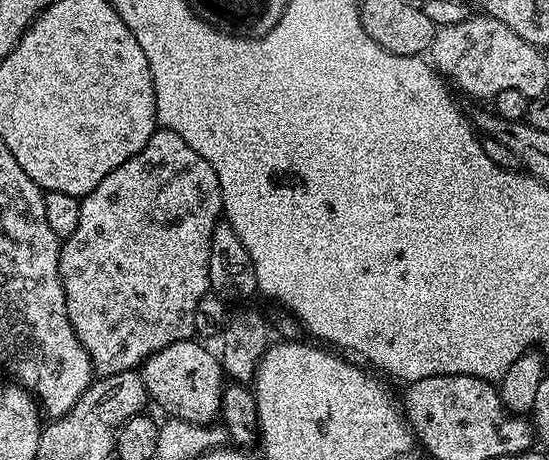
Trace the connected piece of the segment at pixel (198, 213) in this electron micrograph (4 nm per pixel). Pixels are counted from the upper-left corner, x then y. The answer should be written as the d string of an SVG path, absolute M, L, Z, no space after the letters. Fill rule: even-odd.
M155 128L154 134L144 143L144 147L132 159L120 163L116 171L112 171L100 182L91 193L81 198L80 227L72 231L72 235L61 242L58 250L58 278L64 287L64 299L68 307L68 319L72 323L72 331L76 339L88 351L93 372L98 377L116 375L120 371L138 369L153 353L168 347L177 341L188 341L195 336L194 320L196 319L196 303L200 303L202 296L208 292L208 251L212 243L212 231L218 226L222 212L222 192L220 183L216 179L216 171L176 131Z

